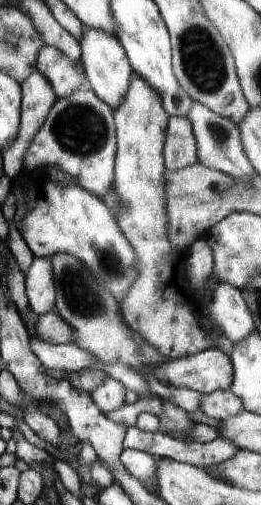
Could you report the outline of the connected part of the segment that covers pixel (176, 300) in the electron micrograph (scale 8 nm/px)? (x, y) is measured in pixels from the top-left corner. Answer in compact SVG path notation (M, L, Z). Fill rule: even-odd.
M134 74L128 94L115 110L116 164L113 188L120 198L120 213L115 217L135 250L136 264L139 266L139 276L120 302L120 311L134 333L159 350L163 357L178 359L217 349L215 341L223 332L212 321L205 300L219 280L210 275L204 287L197 292L185 275L188 274L188 268L175 266L179 258L187 263L190 250L174 248L168 237L168 194L164 175L167 171L164 144L167 142L168 119L160 94ZM201 324L212 329L203 330Z

